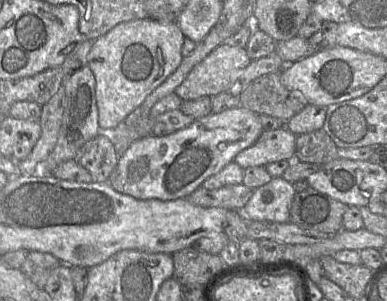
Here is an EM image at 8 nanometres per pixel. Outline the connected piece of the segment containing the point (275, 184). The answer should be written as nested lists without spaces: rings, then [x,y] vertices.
[[[282,176],[254,189],[249,201],[242,209],[247,221],[290,221],[290,207],[296,191],[293,183]]]

